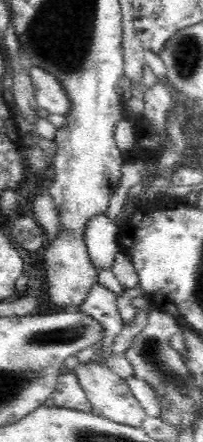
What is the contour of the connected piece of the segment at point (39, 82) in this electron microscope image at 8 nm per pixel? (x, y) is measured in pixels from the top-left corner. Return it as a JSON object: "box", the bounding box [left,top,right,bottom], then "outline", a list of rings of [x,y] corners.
{"box":[29,65,70,114],"outline":[[[33,65],[29,71],[34,95],[37,104],[43,114],[62,114],[70,113],[70,98],[65,92],[64,86],[61,86],[55,75]]]}

